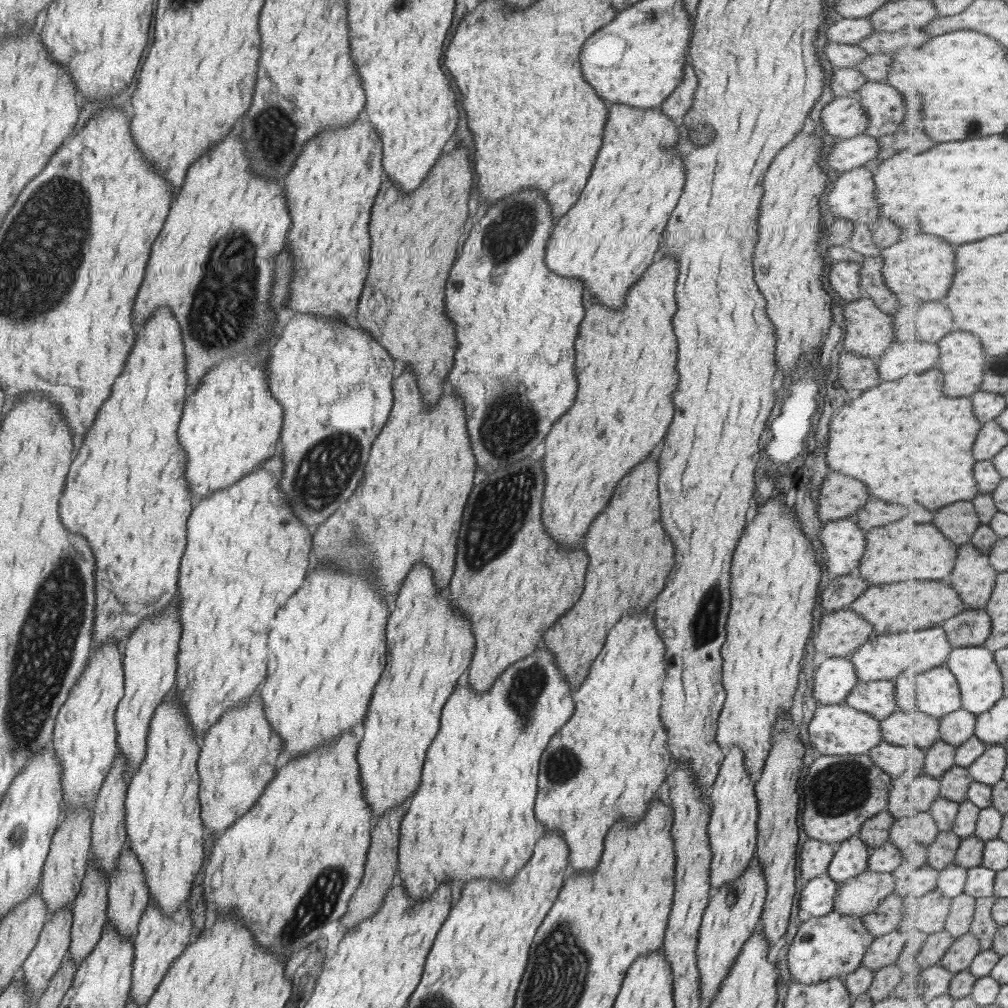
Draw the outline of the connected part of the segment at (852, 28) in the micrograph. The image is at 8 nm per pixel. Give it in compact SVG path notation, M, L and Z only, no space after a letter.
M868 17L837 18L825 28L824 33L828 42L853 45L859 40L868 41L874 36Z

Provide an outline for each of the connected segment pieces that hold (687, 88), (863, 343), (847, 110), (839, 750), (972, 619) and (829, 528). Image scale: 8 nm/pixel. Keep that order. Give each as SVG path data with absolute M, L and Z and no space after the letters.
M685 61L683 65L681 82L673 89L665 100L658 106L665 117L669 117L673 122L679 122L691 104L692 94L696 87L696 76L692 71L690 61Z
M855 299L841 303L845 340L841 351L859 357L878 358L895 342L892 308L877 308L872 300Z
M835 97L818 112L821 128L837 139L863 135L867 117L856 97Z
M846 704L817 705L808 723L808 736L816 755L841 756L867 754L870 748L882 741L881 723L860 710Z
M971 609L943 622L941 626L947 631L955 647L984 646L993 634L993 617L983 609Z
M851 518L822 523L819 544L825 554L825 568L832 576L849 574L859 564L863 554L863 530Z

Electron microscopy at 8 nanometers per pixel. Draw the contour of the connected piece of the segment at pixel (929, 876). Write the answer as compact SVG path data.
M927 863L917 868L899 868L892 876L895 894L902 898L922 897L938 889L941 870Z

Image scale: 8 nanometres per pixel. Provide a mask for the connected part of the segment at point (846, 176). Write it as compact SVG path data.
M863 166L840 172L831 182L825 204L836 218L869 224L877 215L871 168Z

